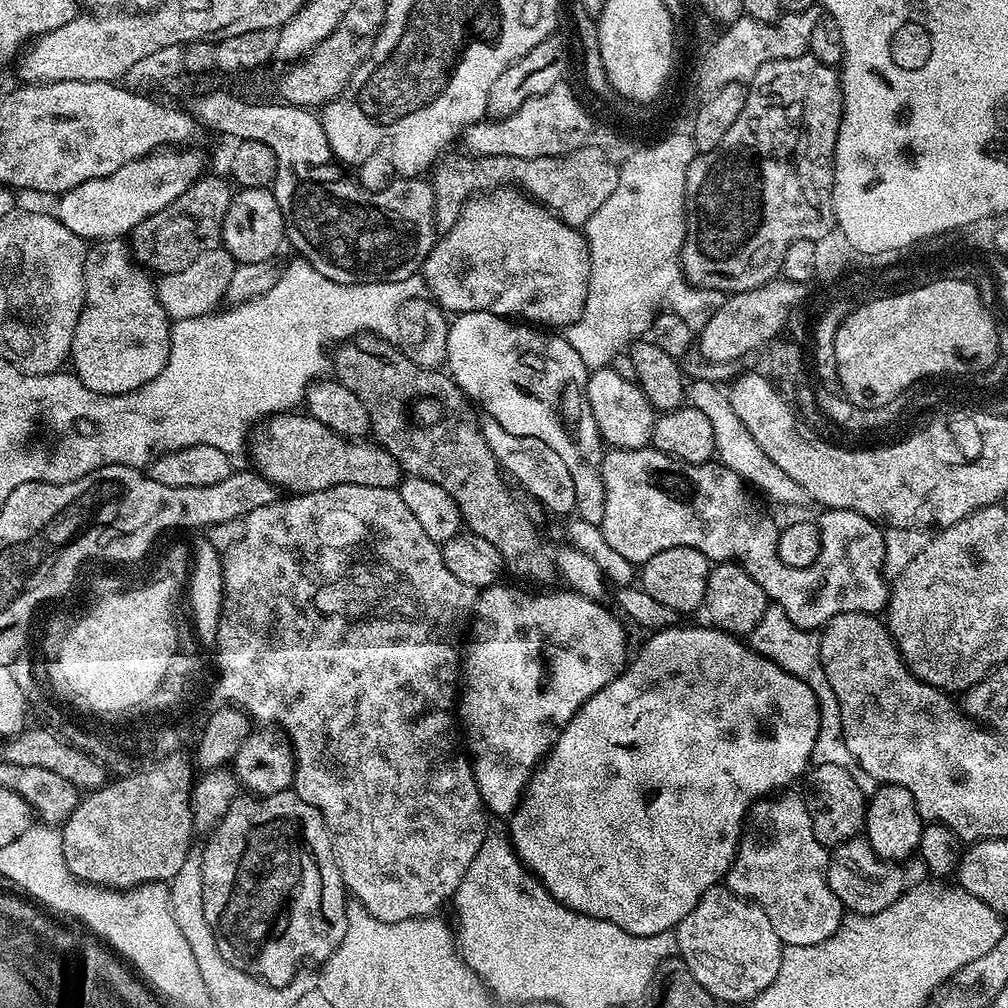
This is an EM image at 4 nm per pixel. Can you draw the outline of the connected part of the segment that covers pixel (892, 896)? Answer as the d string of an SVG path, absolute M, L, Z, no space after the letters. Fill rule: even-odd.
M859 835L831 849L827 882L845 911L855 916L873 916L892 905L906 891L908 882L901 868L899 863L885 861L874 854L868 839Z

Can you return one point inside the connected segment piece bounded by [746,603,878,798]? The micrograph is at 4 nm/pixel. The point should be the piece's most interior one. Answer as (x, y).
(797, 650)

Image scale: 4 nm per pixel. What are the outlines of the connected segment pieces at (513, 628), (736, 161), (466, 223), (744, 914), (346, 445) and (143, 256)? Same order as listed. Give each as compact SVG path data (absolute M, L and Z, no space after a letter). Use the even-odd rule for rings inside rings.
M497 582L495 584L490 585L489 588L479 589L478 595L476 597L476 611L474 613L474 623L470 628L470 639L466 644L466 655L462 660L462 687L458 692L458 720L462 725L462 736L466 741L466 752L470 757L472 762L472 773L474 774L474 778L476 779L476 785L478 786L478 790L480 791L480 800L483 802L485 809L489 813L492 812L496 816L504 816L504 818L511 817L512 813L515 812L517 806L520 804L520 799L524 797L524 790L528 787L528 784L532 781L532 773L536 771L538 765L543 761L544 757L551 752L553 746L556 744L556 739L560 737L562 734L562 730L571 722L574 718L574 714L578 714L578 710L584 705L589 698L591 698L594 694L598 694L598 690L602 690L602 686L606 686L610 682L614 682L614 678L618 678L618 674L623 672L626 665L630 660L630 651L628 652L628 636L624 633L624 628L620 625L621 617L619 615L614 616L608 609L603 608L605 605L601 603L599 600L591 600L590 598L586 598L582 594L578 594L577 592L573 592L571 590L563 590L564 592L548 592L552 590L544 590L541 596L531 596L528 592L523 592L520 588L507 588L504 585L504 582Z
M805 54L798 58L782 58L774 62L766 62L766 66L759 68L752 75L747 90L746 106L742 106L742 114L738 114L734 126L730 126L730 130L726 130L726 138L722 138L722 142L718 142L718 146L714 150L696 155L690 162L690 170L686 170L684 206L688 214L688 229L680 255L680 264L684 268L686 279L695 288L704 288L707 292L735 294L769 284L771 280L775 280L781 275L780 267L786 258L786 250L790 250L790 242L823 241L823 236L834 232L836 224L832 191L836 181L836 143L844 113L844 85L841 73L833 65L818 62L818 58L814 58L811 54Z
M515 186L477 194L464 205L458 222L437 239L422 269L422 280L445 313L489 312L519 318L536 326L563 330L584 313L590 282L588 241L581 229L571 228L542 204Z
M717 886L706 890L702 898L698 898L698 906L682 918L682 922L677 924L676 951L681 960L690 966L690 974L706 986L706 990L717 1001L725 1000L728 1004L744 1004L756 999L770 982L774 982L774 977L778 974L778 966L782 962L784 948L781 945L778 934L774 934L774 926L770 926L770 918L760 907L750 900L742 899L738 894L734 894L726 886Z
M295 411L269 416L256 425L250 436L251 467L277 489L288 494L326 490L330 486L374 486L399 489L402 479L400 463L384 448L372 442L348 440L322 426L313 416Z
M201 175L181 196L171 197L163 208L144 217L130 233L130 251L136 263L149 273L169 276L186 270L186 266L202 258L206 250L221 247L222 226L234 195L233 185L225 177L224 180L220 176Z

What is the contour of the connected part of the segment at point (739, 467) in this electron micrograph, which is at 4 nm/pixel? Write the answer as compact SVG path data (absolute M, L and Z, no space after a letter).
M696 380L693 384L691 381L686 388L686 400L691 407L702 410L702 414L706 414L706 418L710 418L710 426L714 429L716 456L719 463L723 464L725 468L734 470L734 474L738 474L753 489L761 488L770 499L777 500L780 504L793 504L794 507L800 508L803 504L809 503L806 490L802 490L802 486L798 486L798 482L794 482L782 470L778 470L778 466L774 466L774 462L770 462L770 458L766 458L762 446L758 446L758 442L754 442L750 430L746 430L746 426L742 426L742 418L738 418L738 414L734 414L734 406L730 406L728 393L723 387L720 389L718 385L711 384L708 380Z

